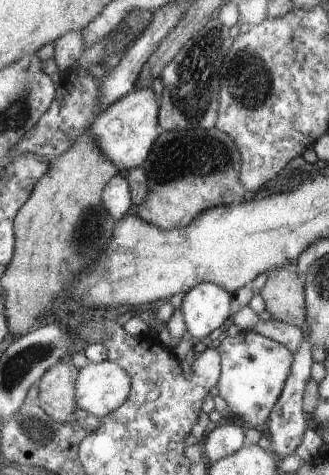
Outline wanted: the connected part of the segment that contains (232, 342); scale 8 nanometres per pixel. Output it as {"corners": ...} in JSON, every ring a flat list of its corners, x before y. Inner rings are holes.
{"corners":[[239,331,234,337,222,336,217,342,220,373,216,382,218,395,225,401,231,416,243,424,258,427,271,414,287,380,292,363,288,347,255,332]]}

